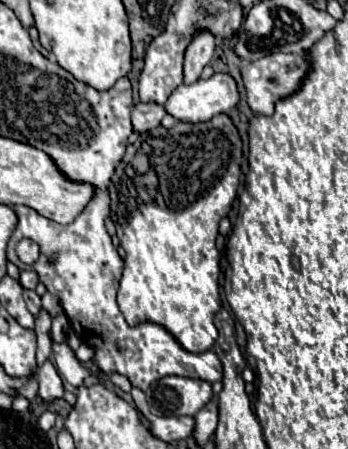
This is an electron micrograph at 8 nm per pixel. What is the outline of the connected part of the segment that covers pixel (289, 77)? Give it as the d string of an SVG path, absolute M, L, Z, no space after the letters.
M300 52L300 54L270 54L266 58L258 60L258 62L242 66L240 74L242 74L244 88L246 88L246 100L248 100L248 106L252 108L252 112L270 116L274 112L274 102L280 100L282 96L292 94L300 86L302 78L308 74L308 70L310 70L310 62L306 58L306 52Z

